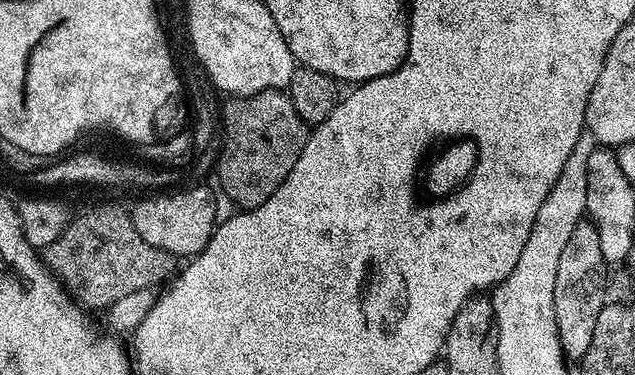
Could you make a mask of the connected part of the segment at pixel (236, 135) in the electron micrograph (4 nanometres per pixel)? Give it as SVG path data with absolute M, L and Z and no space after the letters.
M269 88L263 92L257 92L251 96L239 96L237 98L230 98L225 101L227 104L222 108L222 116L220 112L220 147L218 149L216 173L218 172L217 187L231 198L234 205L239 209L249 210L260 206L264 202L268 202L268 198L272 198L272 194L276 194L276 190L288 178L288 174L292 170L292 166L296 166L296 162L300 158L300 150L304 150L306 145L306 138L308 135L308 125L302 120L300 114L296 112L296 108L290 100L289 95L285 91Z

